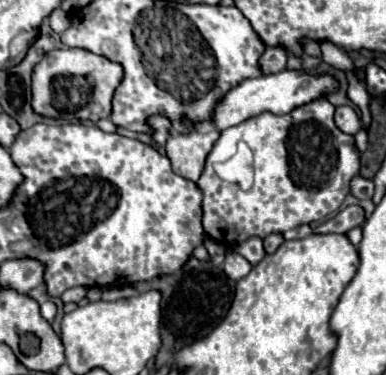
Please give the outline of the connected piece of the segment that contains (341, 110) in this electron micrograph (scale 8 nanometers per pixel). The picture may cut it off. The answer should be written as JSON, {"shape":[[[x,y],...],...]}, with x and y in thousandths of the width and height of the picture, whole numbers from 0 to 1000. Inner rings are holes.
{"shape":[[[873,285],[868,328],[889,355],[904,355],[904,360],[920,360],[935,344],[935,323],[909,285]]]}

